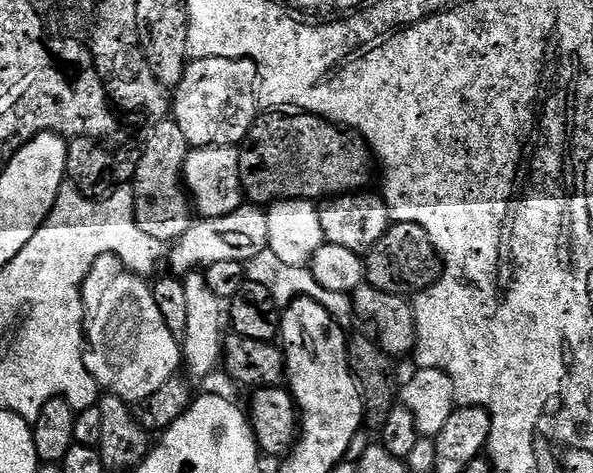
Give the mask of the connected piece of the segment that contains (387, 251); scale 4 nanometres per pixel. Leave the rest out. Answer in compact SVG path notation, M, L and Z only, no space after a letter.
M392 223L371 250L365 254L363 272L366 284L377 291L408 299L424 293L439 278L441 262L429 235L417 223Z

